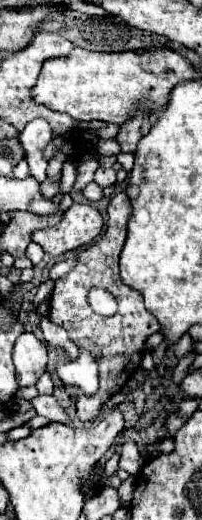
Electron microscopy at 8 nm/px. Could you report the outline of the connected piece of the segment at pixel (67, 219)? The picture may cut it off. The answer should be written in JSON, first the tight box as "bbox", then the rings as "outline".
{"bbox":[33,203,103,257],"outline":[[[73,203],[65,211],[63,221],[59,225],[35,231],[33,241],[39,243],[45,253],[57,257],[91,243],[101,231],[103,231],[101,213],[93,205]]]}

